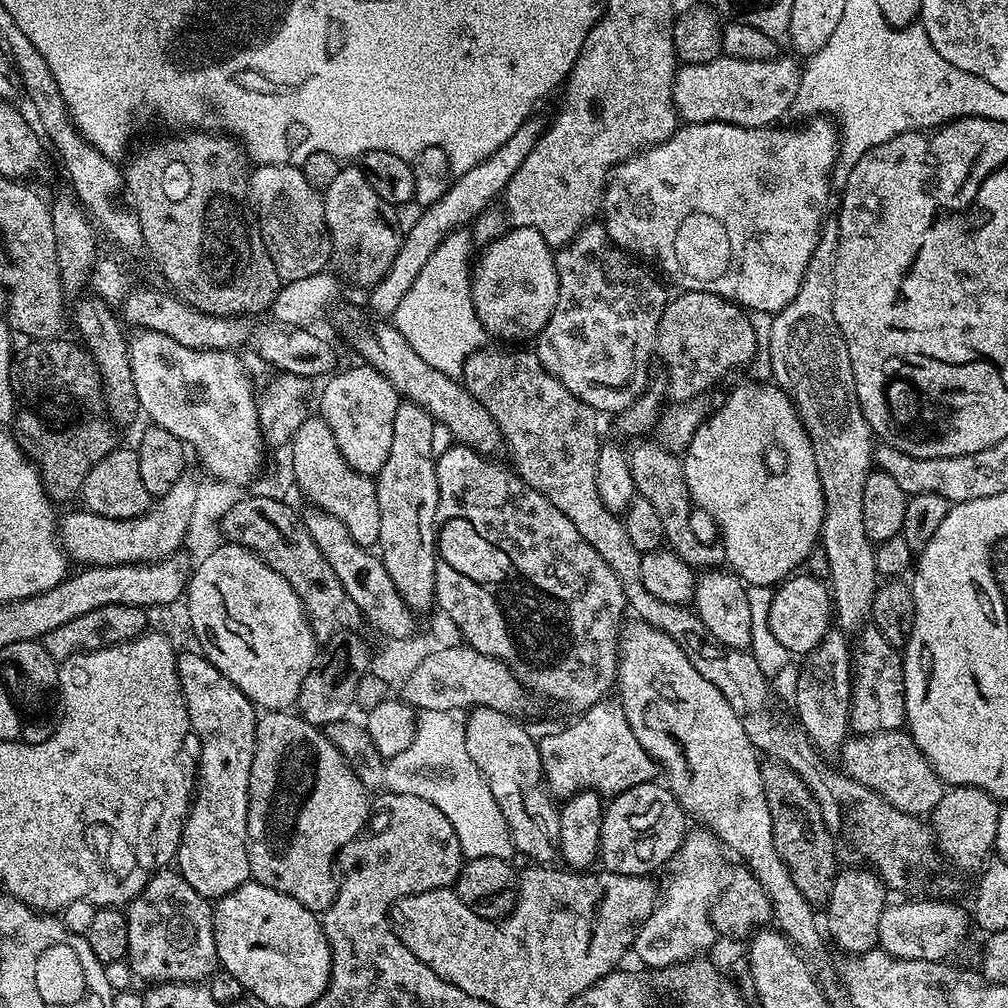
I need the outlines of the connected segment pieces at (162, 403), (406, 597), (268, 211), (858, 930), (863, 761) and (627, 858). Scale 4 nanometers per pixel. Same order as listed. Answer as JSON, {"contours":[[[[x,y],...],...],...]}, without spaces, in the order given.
{"contours":[[[[141,331],[136,337],[131,337],[128,354],[133,368],[139,411],[144,416],[148,415],[153,425],[172,432],[191,451],[193,448],[211,479],[243,482],[244,479],[253,479],[259,473],[264,458],[264,436],[260,433],[262,412],[258,407],[257,394],[255,396],[252,393],[252,380],[235,351],[191,348],[182,346],[182,342],[174,342],[174,338],[166,334]]],[[[407,400],[401,401],[395,411],[390,454],[374,480],[380,511],[379,543],[384,544],[385,570],[393,580],[396,594],[412,610],[432,608],[436,599],[436,511],[440,495],[432,450],[434,425],[435,421],[425,408]]],[[[295,164],[253,167],[248,180],[248,195],[264,245],[281,281],[310,278],[329,267],[332,243],[324,221],[324,197],[321,189],[306,182],[303,167]]],[[[841,871],[832,883],[832,897],[828,899],[826,905],[826,911],[828,911],[827,935],[831,943],[833,940],[842,951],[852,952],[848,954],[868,952],[877,947],[880,938],[880,923],[886,907],[886,901],[884,901],[886,887],[876,872],[865,871]]],[[[907,731],[879,732],[873,736],[853,735],[845,739],[838,752],[844,763],[844,772],[850,779],[857,780],[862,787],[869,788],[869,793],[910,816],[920,818],[931,813],[946,791],[944,781],[932,769],[931,762],[924,757],[922,750],[918,750]]],[[[663,783],[639,784],[607,801],[600,823],[599,863],[618,874],[652,874],[655,868],[669,863],[684,845],[686,813],[676,795]]]]}

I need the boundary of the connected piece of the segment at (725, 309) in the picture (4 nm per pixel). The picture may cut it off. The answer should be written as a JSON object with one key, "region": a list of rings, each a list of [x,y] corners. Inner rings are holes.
{"region":[[[681,291],[680,296],[673,295],[664,306],[664,313],[658,326],[656,335],[656,347],[654,349],[658,360],[664,363],[664,368],[668,371],[666,388],[671,399],[676,402],[692,402],[695,396],[700,396],[703,392],[708,392],[727,372],[732,372],[735,368],[740,368],[743,364],[751,365],[755,361],[756,335],[752,325],[752,317],[739,304],[732,303],[724,296],[719,296],[713,292],[686,292]]]}

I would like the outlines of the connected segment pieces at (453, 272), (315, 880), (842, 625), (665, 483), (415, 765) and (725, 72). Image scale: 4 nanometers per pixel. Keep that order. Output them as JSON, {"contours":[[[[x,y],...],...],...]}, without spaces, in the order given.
{"contours":[[[[469,229],[448,233],[426,265],[422,266],[405,298],[392,313],[392,324],[408,340],[424,362],[451,378],[463,375],[465,362],[486,345],[488,332],[479,320],[473,305],[468,256],[473,240]]],[[[268,710],[256,722],[256,749],[248,787],[248,861],[251,879],[278,890],[312,912],[323,914],[336,900],[338,880],[332,877],[336,855],[359,834],[368,820],[370,796],[352,773],[343,753],[303,715],[292,710]]],[[[825,219],[820,229],[820,241],[814,246],[814,254],[806,266],[806,274],[802,278],[798,294],[781,312],[775,313],[772,317],[770,346],[766,351],[770,357],[770,372],[776,375],[775,383],[792,399],[808,437],[812,439],[814,462],[818,466],[818,478],[824,495],[822,547],[830,560],[830,595],[834,605],[834,616],[841,632],[856,634],[869,623],[874,594],[878,587],[876,548],[873,541],[868,539],[862,522],[862,490],[874,460],[874,443],[872,444],[874,432],[868,427],[860,409],[854,374],[850,366],[850,354],[846,350],[846,342],[842,338],[838,322],[834,322],[832,267],[836,261],[839,233],[839,219]]],[[[644,438],[633,443],[632,450],[627,453],[629,466],[632,468],[634,486],[637,493],[654,506],[658,518],[662,518],[662,530],[667,547],[676,553],[682,562],[686,562],[693,570],[716,570],[721,567],[721,557],[708,544],[700,541],[698,533],[692,529],[692,512],[694,505],[688,494],[688,483],[684,477],[684,466],[681,457],[673,449],[665,448],[663,443]]],[[[421,711],[416,717],[416,733],[406,750],[387,761],[383,769],[387,791],[414,794],[426,798],[454,826],[458,842],[468,860],[474,858],[502,858],[511,861],[514,856],[512,831],[506,818],[490,794],[486,778],[470,758],[464,741],[464,729],[452,712]]],[[[721,54],[714,62],[677,67],[672,87],[672,103],[676,105],[677,117],[685,125],[736,124],[740,128],[766,128],[783,121],[780,119],[795,105],[802,73],[801,65],[796,65],[797,61],[788,56],[780,54],[775,60],[741,60],[738,56]]]]}

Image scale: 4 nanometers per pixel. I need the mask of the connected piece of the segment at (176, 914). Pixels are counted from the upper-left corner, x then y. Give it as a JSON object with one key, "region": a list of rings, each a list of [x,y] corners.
{"region":[[[161,870],[155,876],[148,879],[148,885],[136,895],[136,899],[127,905],[126,915],[128,917],[128,925],[130,926],[130,946],[128,947],[128,955],[126,961],[132,967],[133,974],[141,981],[152,980],[153,985],[157,984],[198,984],[207,981],[212,977],[218,969],[218,961],[216,959],[216,939],[214,938],[214,926],[212,925],[213,905],[202,894],[198,894],[198,890],[194,890],[194,886],[190,886],[190,882],[186,882],[179,871]]]}

